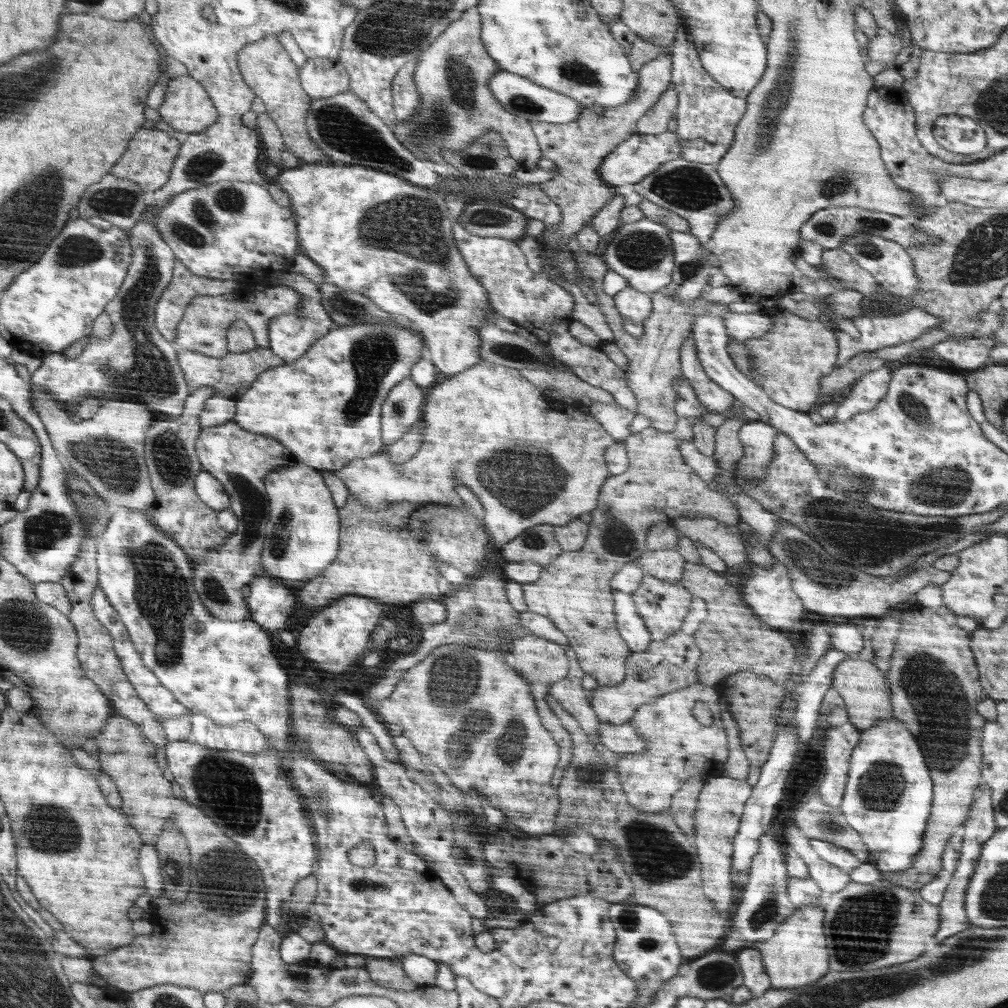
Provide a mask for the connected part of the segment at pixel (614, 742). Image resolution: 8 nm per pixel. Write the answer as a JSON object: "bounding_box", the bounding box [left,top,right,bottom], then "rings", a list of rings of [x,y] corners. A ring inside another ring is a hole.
{"bounding_box":[597,721,646,754],"rings":[[[629,721],[620,725],[600,722],[597,739],[608,750],[622,754],[642,752],[646,748],[645,740]]]}

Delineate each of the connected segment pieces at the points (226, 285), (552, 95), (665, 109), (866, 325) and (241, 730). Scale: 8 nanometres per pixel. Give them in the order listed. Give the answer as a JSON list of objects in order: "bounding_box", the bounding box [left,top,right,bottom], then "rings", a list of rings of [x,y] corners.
[{"bounding_box":[155,260,245,341],"rings":[[[176,260],[171,279],[155,307],[156,325],[166,341],[177,338],[178,326],[195,296],[220,296],[245,288],[239,281],[198,276]]]},{"bounding_box":[489,69,584,124],"rings":[[[499,69],[489,78],[489,89],[493,97],[506,109],[506,112],[512,113],[517,118],[528,120],[531,124],[538,122],[547,122],[554,124],[569,123],[578,118],[580,111],[584,106],[577,100],[544,88],[538,83],[532,82],[525,76]]]},{"bounding_box":[637,82,678,134],"rings":[[[671,82],[661,94],[661,98],[637,123],[637,132],[652,134],[653,132],[666,132],[667,124],[674,118],[678,104],[678,95]]]},{"bounding_box":[834,308,941,370],"rings":[[[914,308],[902,314],[892,315],[891,317],[884,314],[864,314],[856,317],[852,321],[854,326],[860,331],[860,337],[858,339],[852,339],[850,335],[840,329],[835,332],[838,345],[840,346],[840,352],[838,352],[838,364],[834,364],[834,370],[837,370],[838,366],[842,366],[842,364],[848,362],[850,358],[856,357],[856,354],[867,354],[869,351],[876,351],[887,346],[896,346],[905,342],[914,341],[922,333],[936,328],[937,324],[941,323],[941,318],[937,318],[933,314],[928,314],[920,308]]]},{"bounding_box":[190,714,267,753],"rings":[[[207,714],[191,717],[190,740],[208,748],[218,750],[259,753],[267,749],[266,736],[252,721],[232,724],[216,724]]]}]

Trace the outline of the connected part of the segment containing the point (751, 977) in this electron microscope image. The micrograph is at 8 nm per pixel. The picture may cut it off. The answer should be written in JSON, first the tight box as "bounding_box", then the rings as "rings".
{"bounding_box":[736,947,771,997],"rings":[[[758,947],[743,949],[736,953],[746,985],[754,997],[764,994],[771,987],[770,977],[766,974],[765,964]]]}

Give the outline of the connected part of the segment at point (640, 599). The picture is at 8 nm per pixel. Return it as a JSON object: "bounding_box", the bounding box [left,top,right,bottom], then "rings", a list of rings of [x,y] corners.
{"bounding_box":[633,574,694,641],"rings":[[[649,574],[641,580],[641,584],[633,592],[633,601],[642,617],[642,622],[649,629],[653,641],[663,641],[672,636],[684,624],[684,618],[690,612],[690,604],[694,594],[691,594],[686,588],[686,584],[681,582],[663,582],[659,578],[654,578]]]}

